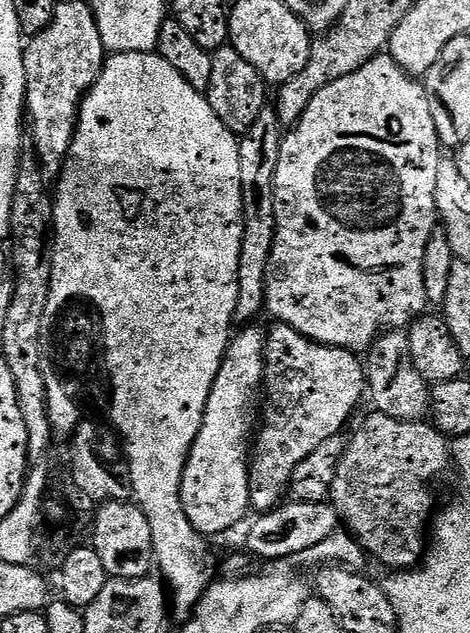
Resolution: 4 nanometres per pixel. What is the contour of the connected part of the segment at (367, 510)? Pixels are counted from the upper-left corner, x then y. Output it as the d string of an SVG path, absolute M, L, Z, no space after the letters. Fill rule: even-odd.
M371 413L371 416L360 425L355 431L355 436L350 436L347 452L341 457L341 465L337 469L337 477L333 481L333 489L331 490L330 504L335 508L335 514L339 516L342 526L357 540L360 547L368 556L371 555L379 563L391 567L392 572L410 571L411 568L420 566L423 561L424 554L429 546L429 524L433 519L433 511L431 515L431 482L442 473L446 467L450 468L453 463L453 447L449 442L448 436L434 427L430 422L420 421L410 423L409 421L397 421L393 417L385 417L378 413Z

